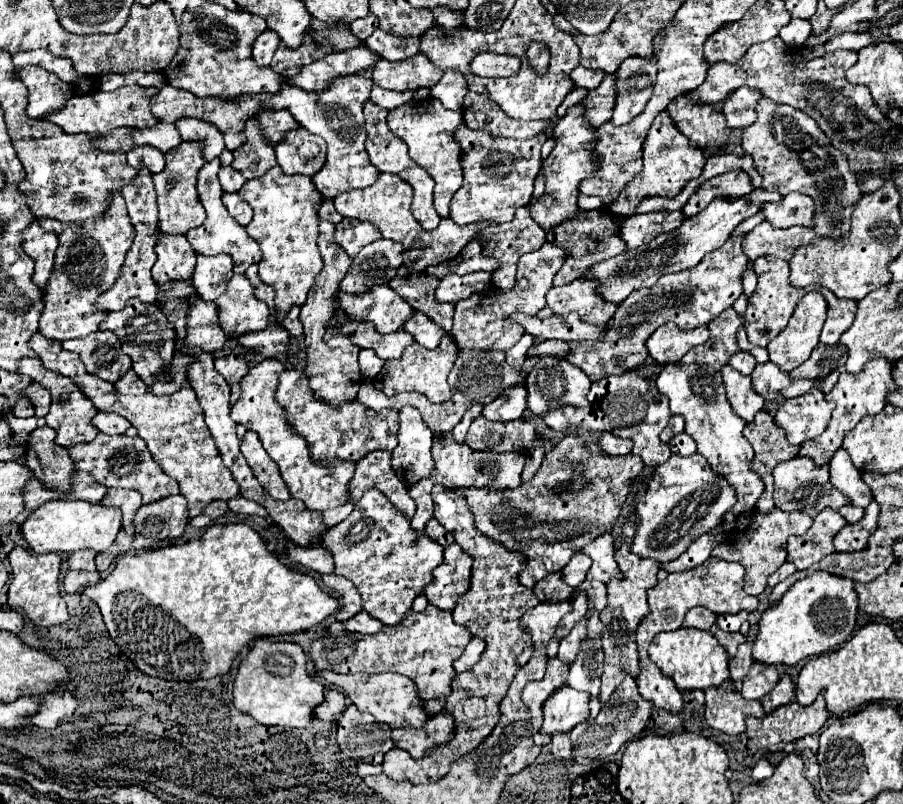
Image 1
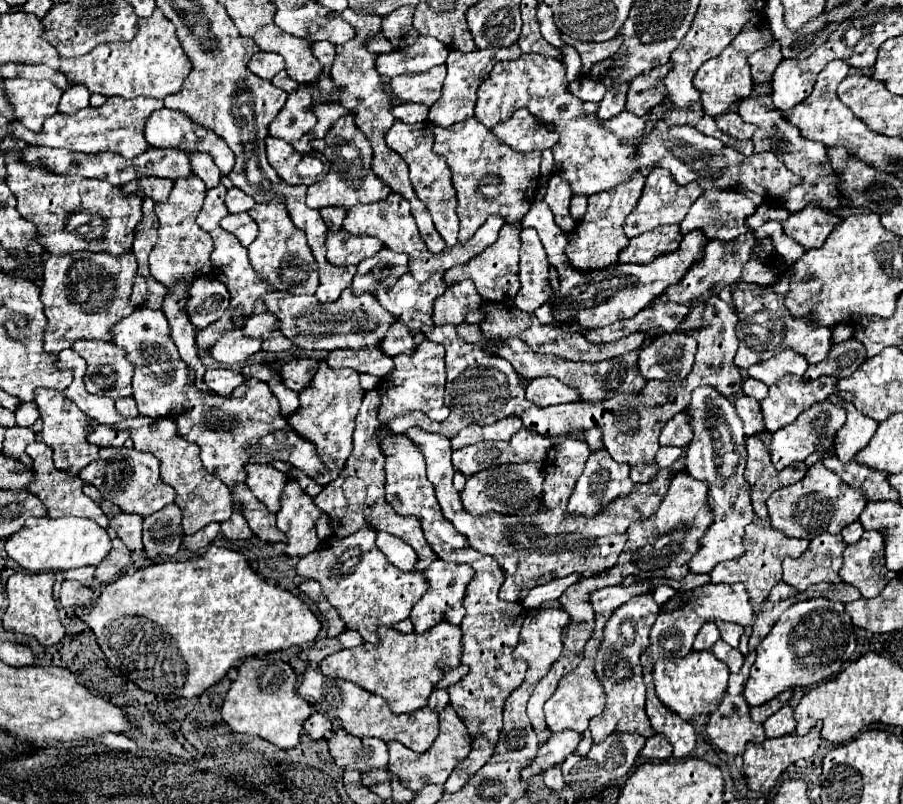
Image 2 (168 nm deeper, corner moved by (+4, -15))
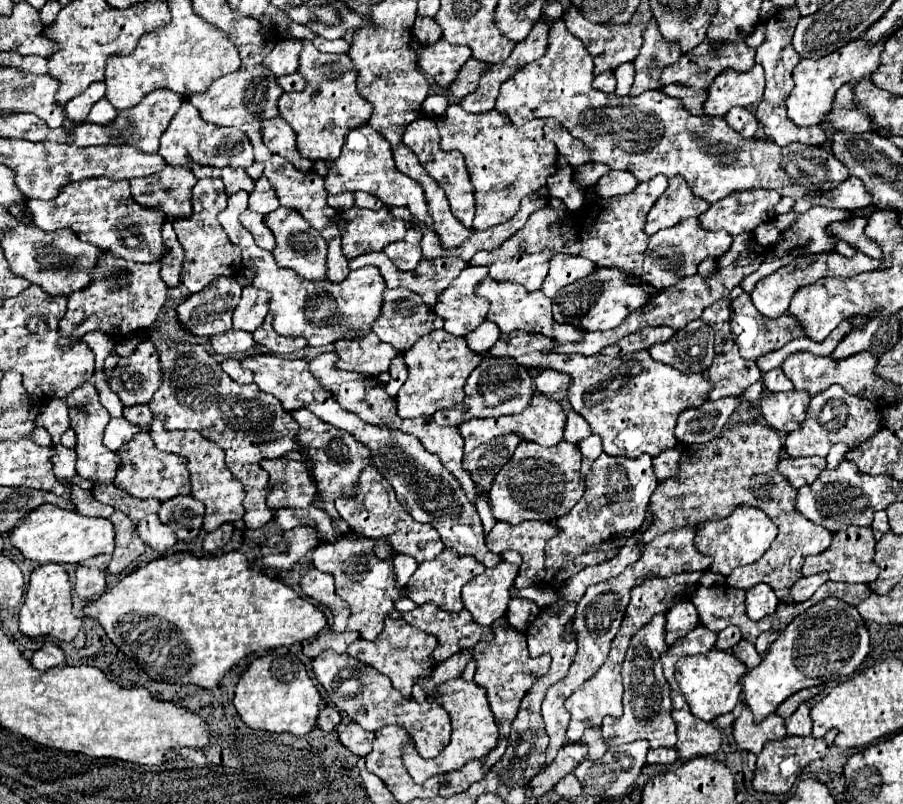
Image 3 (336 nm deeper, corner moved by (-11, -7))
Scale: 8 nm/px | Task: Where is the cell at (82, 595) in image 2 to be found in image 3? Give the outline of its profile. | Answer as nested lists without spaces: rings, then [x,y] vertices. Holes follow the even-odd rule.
[[[78,567],[74,591],[82,599],[94,599],[106,591],[104,573],[94,567]]]

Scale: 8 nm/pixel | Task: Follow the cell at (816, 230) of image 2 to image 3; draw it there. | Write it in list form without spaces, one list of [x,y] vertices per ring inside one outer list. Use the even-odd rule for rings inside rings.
[[[852,217],[848,219],[848,223],[832,223],[832,227],[828,227],[828,231],[832,231],[832,235],[836,235],[836,239],[842,239],[846,243],[850,243],[854,249],[866,253],[872,259],[878,259],[880,247],[866,239],[864,235],[864,227],[866,227],[866,217]]]

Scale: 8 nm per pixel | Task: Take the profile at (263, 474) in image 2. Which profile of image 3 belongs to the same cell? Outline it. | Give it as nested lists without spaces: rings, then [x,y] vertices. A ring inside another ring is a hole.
[[[280,457],[262,459],[260,465],[270,473],[268,507],[272,511],[280,507],[308,507],[314,503],[316,485],[312,483],[304,463]]]

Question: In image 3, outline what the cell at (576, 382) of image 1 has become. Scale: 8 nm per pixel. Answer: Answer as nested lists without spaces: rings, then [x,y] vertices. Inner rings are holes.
[[[546,369],[546,371],[540,371],[534,383],[536,383],[536,389],[544,395],[560,395],[560,393],[566,393],[566,389],[572,385],[572,377],[560,371]]]

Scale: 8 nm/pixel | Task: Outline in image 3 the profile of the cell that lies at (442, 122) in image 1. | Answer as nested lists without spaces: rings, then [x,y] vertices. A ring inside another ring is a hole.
[[[418,117],[418,119],[414,119],[406,127],[404,143],[418,155],[418,159],[420,159],[422,167],[428,171],[428,175],[444,189],[454,217],[460,219],[460,223],[464,223],[464,227],[472,229],[472,219],[474,219],[474,189],[472,189],[468,171],[466,171],[466,165],[464,165],[464,157],[460,155],[460,151],[442,151],[440,149],[438,127],[436,127],[434,119],[426,119],[426,117]]]

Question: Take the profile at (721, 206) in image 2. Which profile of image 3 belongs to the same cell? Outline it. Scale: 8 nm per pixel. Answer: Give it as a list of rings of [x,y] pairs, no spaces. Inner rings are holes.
[[[752,189],[752,191],[736,191],[720,199],[720,203],[712,203],[704,215],[700,215],[700,227],[708,231],[728,231],[732,237],[740,233],[754,231],[760,223],[774,219],[774,205],[780,201],[780,193],[772,189]]]

